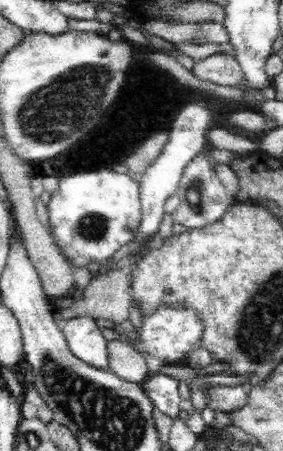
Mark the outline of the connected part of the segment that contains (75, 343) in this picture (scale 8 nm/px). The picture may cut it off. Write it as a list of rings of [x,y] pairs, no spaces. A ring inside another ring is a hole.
[[[90,317],[74,318],[62,327],[72,354],[82,362],[111,371],[107,353],[107,340]]]

